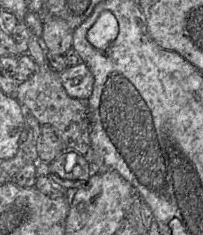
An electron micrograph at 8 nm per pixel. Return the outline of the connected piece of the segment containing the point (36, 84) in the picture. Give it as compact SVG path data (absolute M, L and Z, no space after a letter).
M49 64L37 67L36 72L28 80L19 82L16 99L41 125L49 125L54 129L65 150L73 150L85 156L91 146L87 102L70 97L60 81L59 73Z

